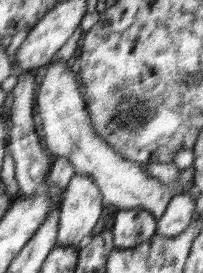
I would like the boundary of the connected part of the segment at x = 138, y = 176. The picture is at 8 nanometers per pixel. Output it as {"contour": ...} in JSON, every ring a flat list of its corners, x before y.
{"contour":[[50,61,42,77,36,95,36,119,39,129,45,133,46,151,52,158,69,159,76,174,90,176,101,187,101,194,105,196,107,204,115,205,120,210,150,211,160,221,174,193,167,184,146,172,143,165,121,156,97,134,92,119,88,119,88,104,84,103,85,97,82,97,82,91,78,89,74,74,65,62]]}

